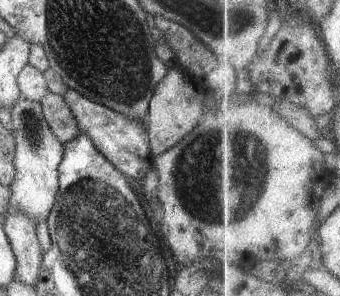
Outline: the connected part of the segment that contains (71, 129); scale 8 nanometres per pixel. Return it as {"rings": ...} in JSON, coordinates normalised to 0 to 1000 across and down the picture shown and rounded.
{"rings":[[[144,307],[144,318],[126,331],[121,351],[129,395],[168,473],[185,493],[212,473],[226,473],[235,439],[191,334],[179,321],[165,321]]]}

